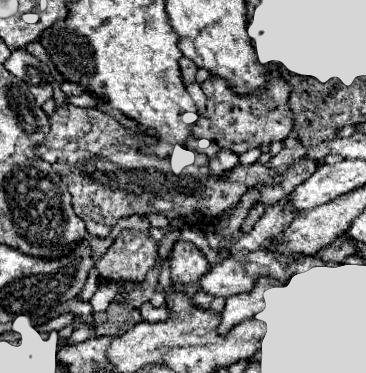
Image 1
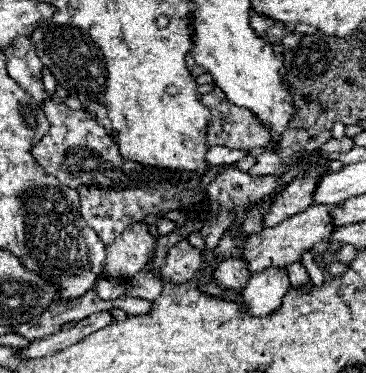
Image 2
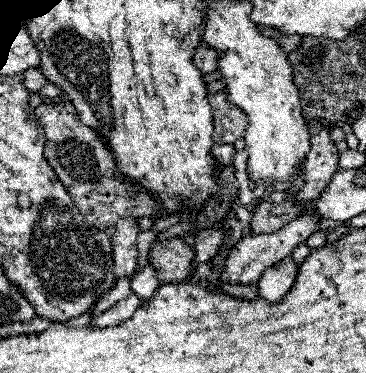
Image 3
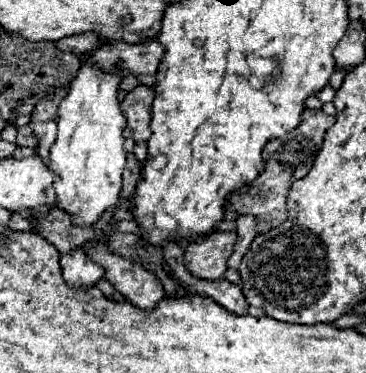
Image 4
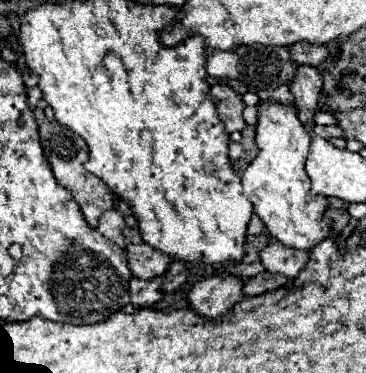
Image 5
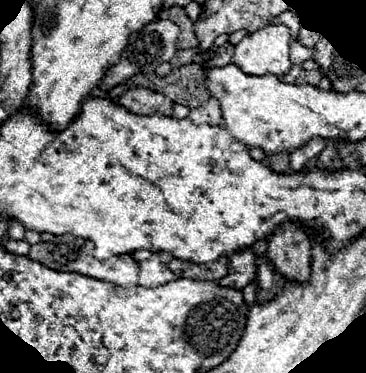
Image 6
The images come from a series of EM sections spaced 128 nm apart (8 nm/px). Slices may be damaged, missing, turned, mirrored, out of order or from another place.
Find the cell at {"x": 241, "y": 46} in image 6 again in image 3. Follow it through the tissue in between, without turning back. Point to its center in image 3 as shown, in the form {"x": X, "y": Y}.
{"x": 341, "y": 202}

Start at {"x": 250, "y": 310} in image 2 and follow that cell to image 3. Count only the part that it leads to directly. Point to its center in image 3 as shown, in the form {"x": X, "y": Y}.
{"x": 274, "y": 285}

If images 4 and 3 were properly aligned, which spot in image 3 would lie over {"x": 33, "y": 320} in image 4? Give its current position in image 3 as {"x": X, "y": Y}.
{"x": 332, "y": 320}

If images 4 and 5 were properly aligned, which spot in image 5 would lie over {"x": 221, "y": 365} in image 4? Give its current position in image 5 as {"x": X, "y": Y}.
{"x": 144, "y": 365}

